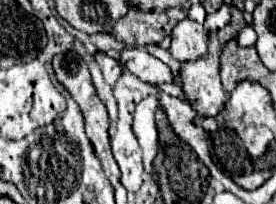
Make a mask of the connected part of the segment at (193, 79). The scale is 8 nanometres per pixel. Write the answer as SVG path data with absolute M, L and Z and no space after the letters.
M229 25L209 33L209 53L197 61L183 63L179 71L185 99L201 117L217 117L225 107L227 95L219 79L219 57L229 39L233 39L233 29Z

